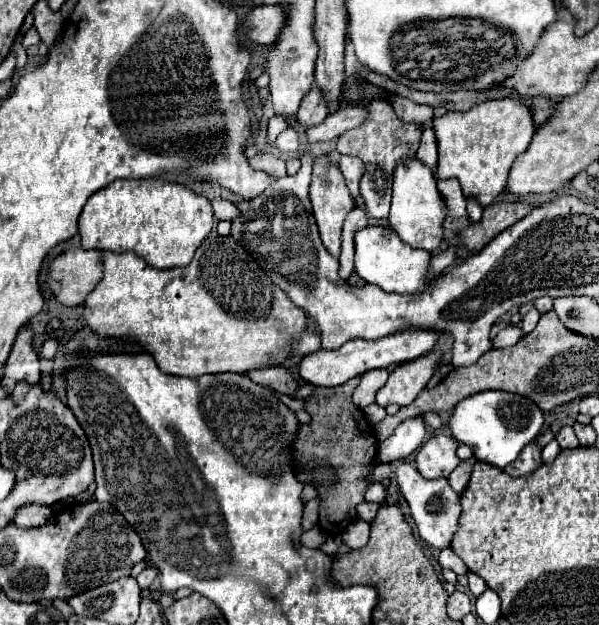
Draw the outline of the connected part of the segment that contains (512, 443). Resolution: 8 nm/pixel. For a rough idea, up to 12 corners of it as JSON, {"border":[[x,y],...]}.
{"border":[[505,391],[463,399],[455,441],[505,469],[543,431],[543,411]]}

